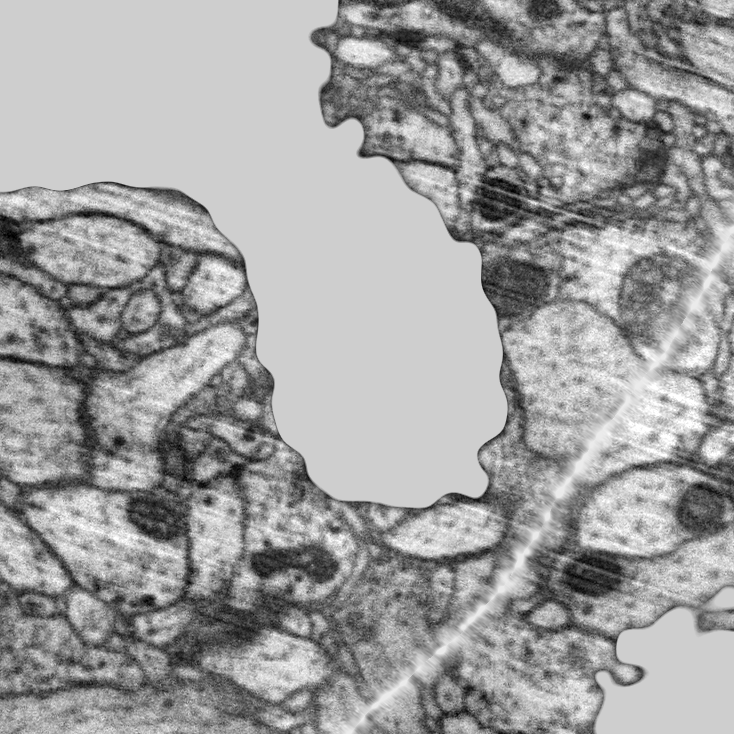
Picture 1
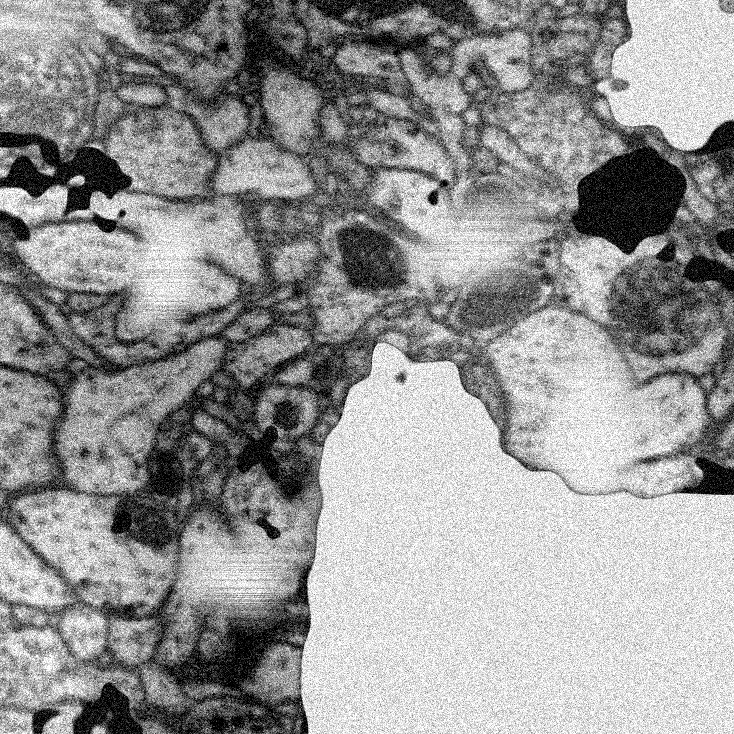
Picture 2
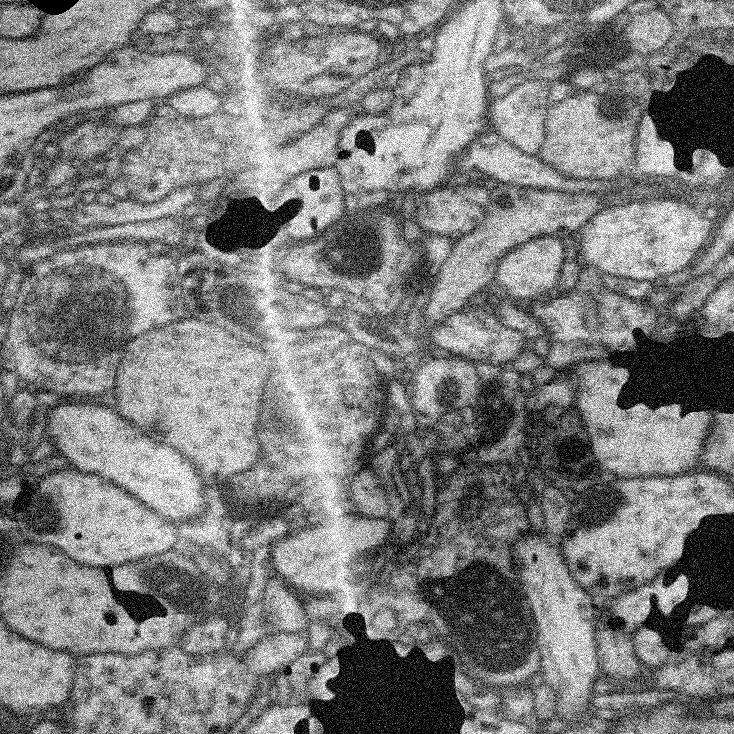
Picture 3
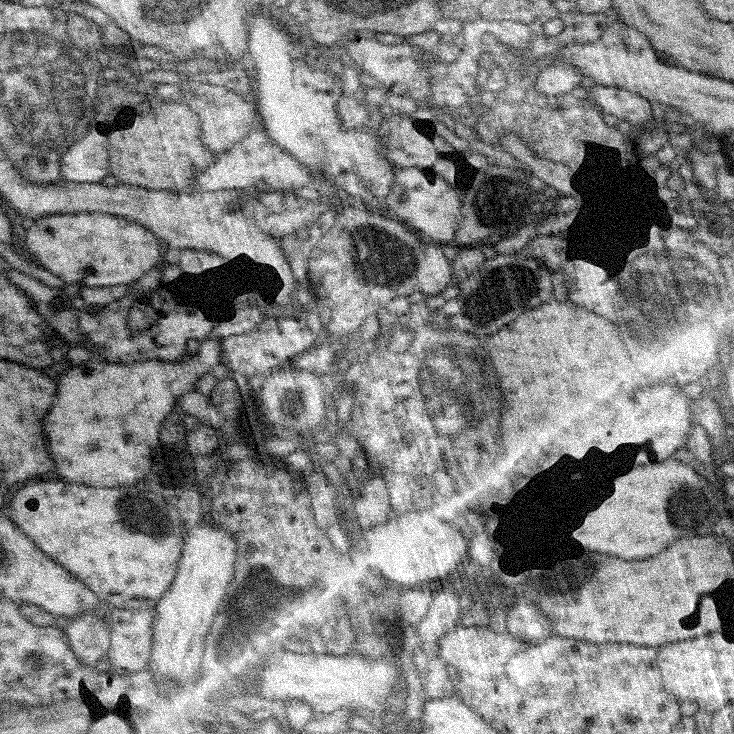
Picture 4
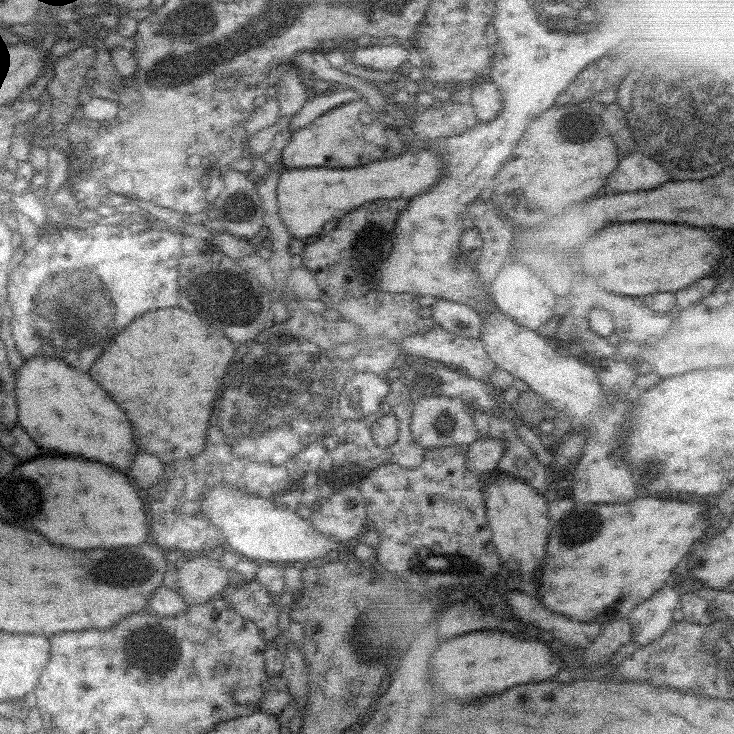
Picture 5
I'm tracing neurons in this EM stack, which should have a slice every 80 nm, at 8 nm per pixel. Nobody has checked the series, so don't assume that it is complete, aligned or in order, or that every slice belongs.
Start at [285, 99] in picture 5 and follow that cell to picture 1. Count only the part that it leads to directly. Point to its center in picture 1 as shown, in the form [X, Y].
[450, 71]

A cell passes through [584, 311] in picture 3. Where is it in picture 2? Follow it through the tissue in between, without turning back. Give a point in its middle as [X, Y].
[96, 328]

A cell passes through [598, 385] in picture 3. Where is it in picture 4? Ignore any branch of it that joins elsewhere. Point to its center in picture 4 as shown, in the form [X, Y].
[105, 421]

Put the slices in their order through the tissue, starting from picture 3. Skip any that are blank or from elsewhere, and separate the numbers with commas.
3, 4, 2, 1, 5

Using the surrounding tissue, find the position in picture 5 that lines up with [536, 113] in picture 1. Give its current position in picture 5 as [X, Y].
[203, 121]

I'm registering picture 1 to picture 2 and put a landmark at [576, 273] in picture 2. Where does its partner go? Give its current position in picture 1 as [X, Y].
[582, 265]

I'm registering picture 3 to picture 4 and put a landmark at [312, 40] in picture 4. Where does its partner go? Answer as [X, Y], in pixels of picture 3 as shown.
[427, 34]

